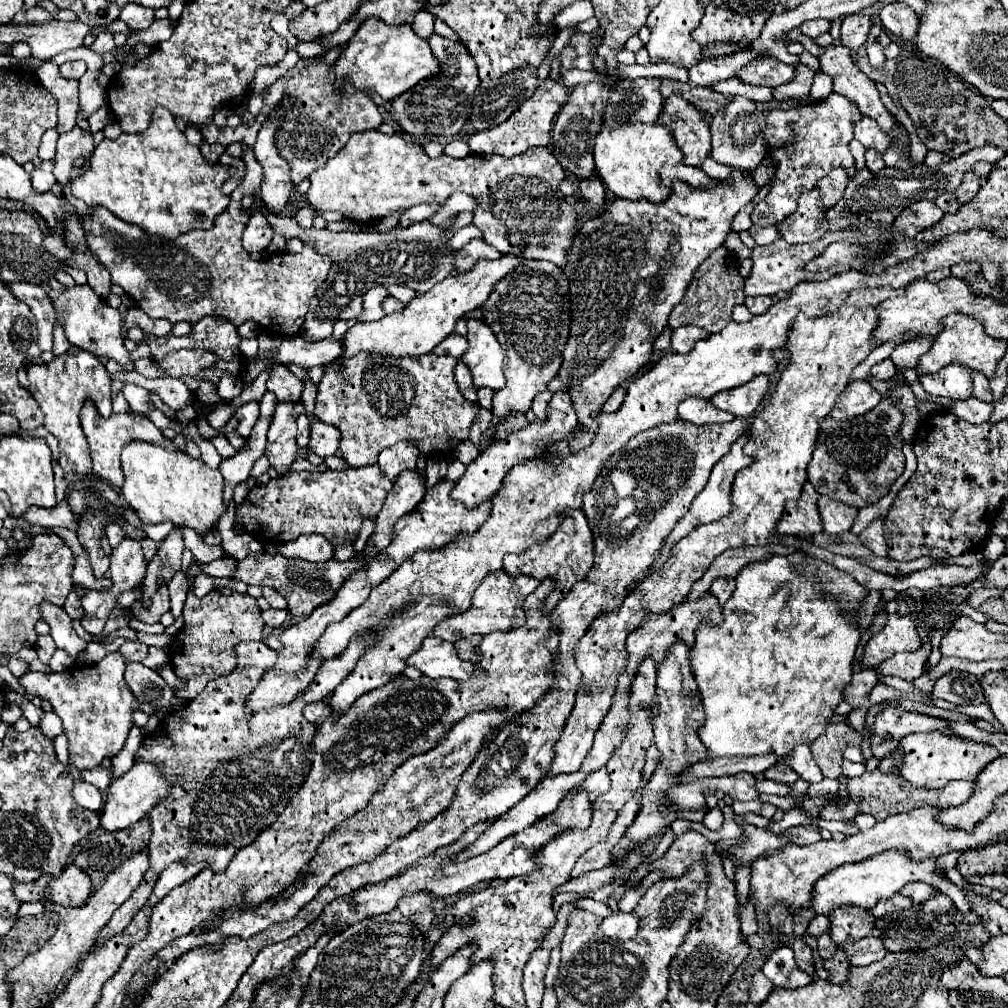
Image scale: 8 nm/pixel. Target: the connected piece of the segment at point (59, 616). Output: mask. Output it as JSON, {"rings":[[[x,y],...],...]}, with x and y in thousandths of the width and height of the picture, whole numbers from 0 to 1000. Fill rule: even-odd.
{"rings":[[[42,598],[40,608],[42,608],[42,614],[50,620],[50,624],[52,624],[50,630],[58,644],[67,646],[71,652],[75,652],[75,648],[83,646],[85,636],[81,636],[75,630],[75,626],[71,624],[71,614],[63,606],[63,602],[58,602],[52,598]]]}

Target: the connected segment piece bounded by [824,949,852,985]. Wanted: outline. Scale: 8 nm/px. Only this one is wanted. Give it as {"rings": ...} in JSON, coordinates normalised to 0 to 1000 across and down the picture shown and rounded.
{"rings":[[[831,941],[825,951],[817,953],[817,959],[823,963],[823,973],[825,975],[831,975],[833,977],[833,975],[837,975],[837,971],[843,971],[843,959],[845,957],[843,957],[843,953],[837,947],[835,941]]]}

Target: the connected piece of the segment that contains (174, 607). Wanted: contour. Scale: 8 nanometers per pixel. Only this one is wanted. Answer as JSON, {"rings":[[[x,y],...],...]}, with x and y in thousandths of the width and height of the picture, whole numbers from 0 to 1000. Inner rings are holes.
{"rings":[[[177,566],[171,576],[167,576],[167,588],[169,588],[169,608],[173,610],[173,614],[181,612],[181,600],[185,596],[185,588],[187,588],[187,572]]]}

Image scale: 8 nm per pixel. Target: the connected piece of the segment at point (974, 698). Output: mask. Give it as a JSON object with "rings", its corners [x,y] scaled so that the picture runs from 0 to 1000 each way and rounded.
{"rings":[[[944,666],[935,670],[929,680],[925,689],[929,693],[937,693],[944,699],[972,699],[978,697],[972,674],[968,670],[956,668],[956,666]]]}

